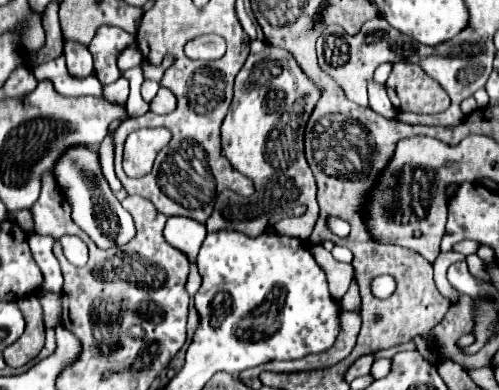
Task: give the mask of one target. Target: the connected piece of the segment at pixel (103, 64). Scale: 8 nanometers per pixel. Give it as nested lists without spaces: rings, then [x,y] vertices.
[[[104,25],[98,29],[94,41],[88,45],[88,51],[94,57],[94,73],[102,85],[114,83],[120,79],[120,69],[116,65],[120,53],[134,43],[134,35],[126,33],[124,29],[114,29]]]

